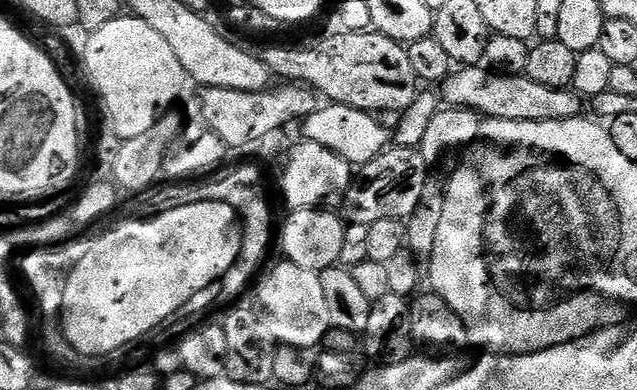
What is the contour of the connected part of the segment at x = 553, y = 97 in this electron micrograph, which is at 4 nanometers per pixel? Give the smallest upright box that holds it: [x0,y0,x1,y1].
[439,66,582,122]

